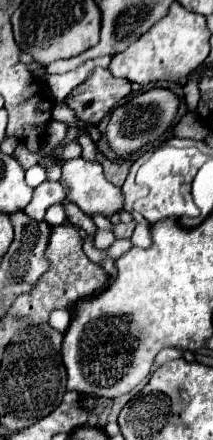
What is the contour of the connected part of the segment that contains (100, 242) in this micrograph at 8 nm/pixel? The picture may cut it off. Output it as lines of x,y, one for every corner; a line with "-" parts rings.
97,230
93,244
95,244
95,248
105,250
105,248
109,248
113,244
113,240
115,240
115,236
113,236
111,230

